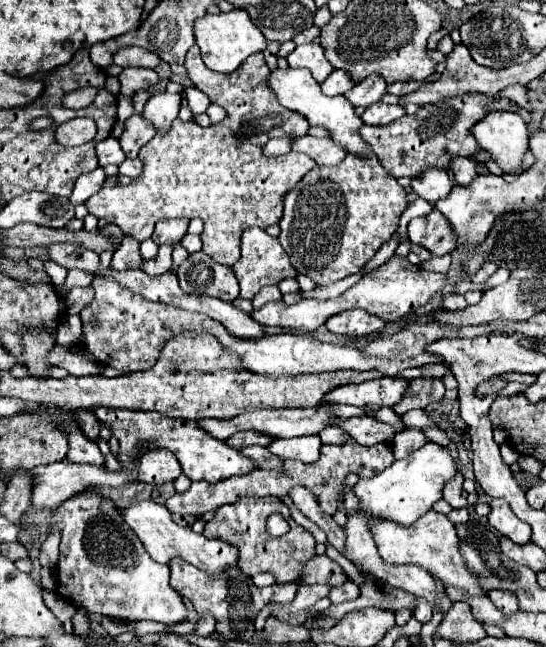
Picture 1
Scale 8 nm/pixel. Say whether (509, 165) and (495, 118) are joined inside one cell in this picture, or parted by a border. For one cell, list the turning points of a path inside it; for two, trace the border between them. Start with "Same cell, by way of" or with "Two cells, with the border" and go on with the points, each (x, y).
Same cell, by way of (510, 140)

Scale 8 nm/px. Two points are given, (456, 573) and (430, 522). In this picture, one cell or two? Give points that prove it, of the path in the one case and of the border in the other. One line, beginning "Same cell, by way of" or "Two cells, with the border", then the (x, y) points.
Same cell, by way of (455, 572)

